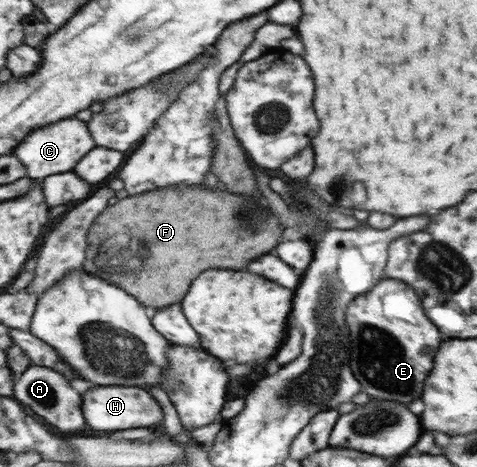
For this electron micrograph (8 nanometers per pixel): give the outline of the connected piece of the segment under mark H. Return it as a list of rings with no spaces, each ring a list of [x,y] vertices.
[[[98,386],[88,390],[84,396],[84,414],[88,424],[94,430],[114,432],[114,430],[128,430],[128,428],[142,428],[142,426],[154,426],[164,420],[162,406],[158,400],[142,388],[128,388],[128,386]]]

